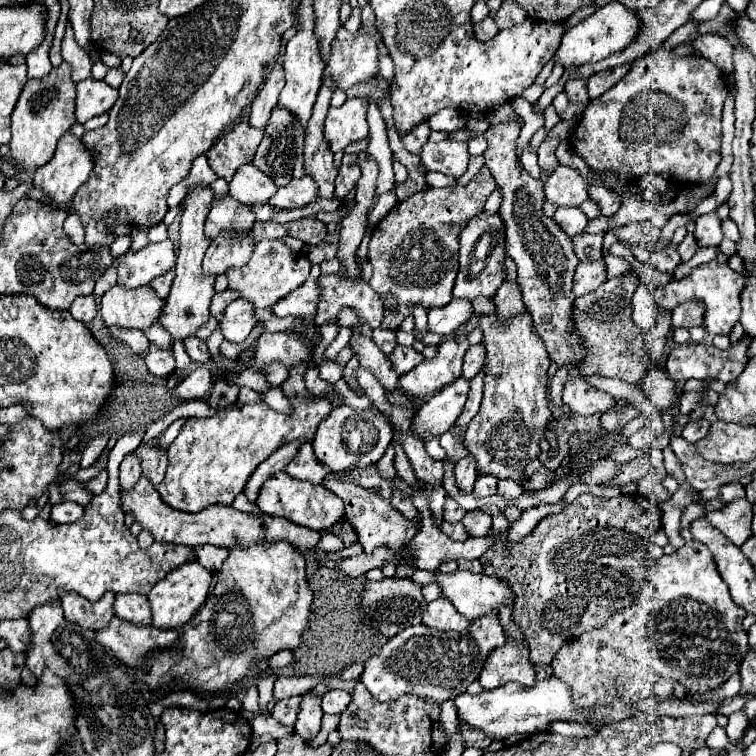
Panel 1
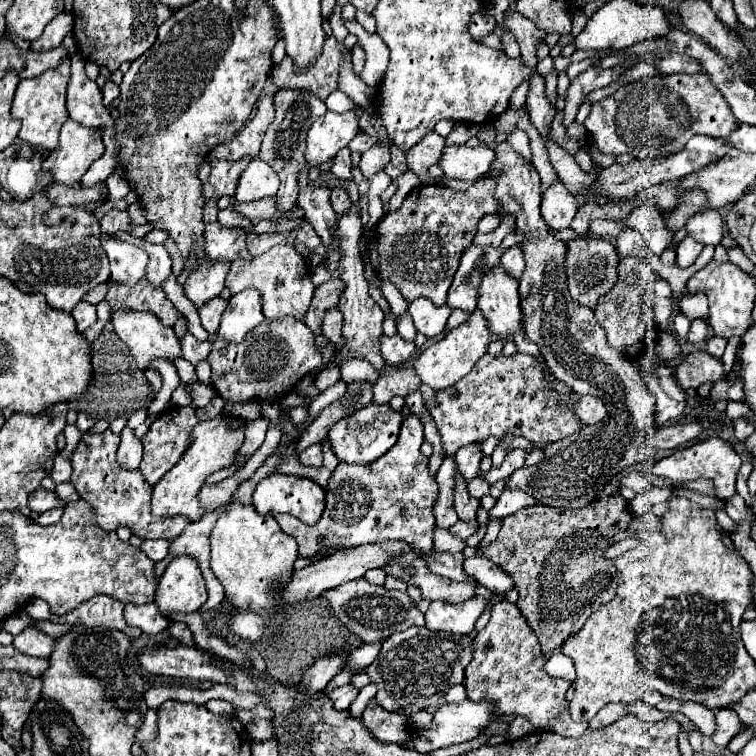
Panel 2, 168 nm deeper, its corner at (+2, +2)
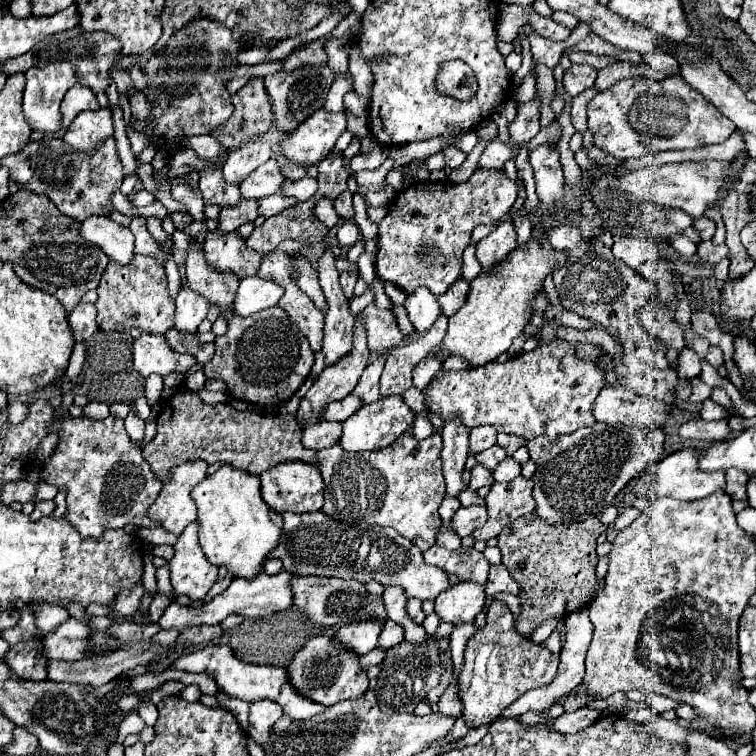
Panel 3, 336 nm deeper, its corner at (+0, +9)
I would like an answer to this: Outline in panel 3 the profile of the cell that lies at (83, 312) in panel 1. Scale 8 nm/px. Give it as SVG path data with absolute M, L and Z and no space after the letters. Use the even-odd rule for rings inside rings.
M79 304L69 314L69 324L73 328L75 340L87 340L97 332L97 320L95 320L95 304Z

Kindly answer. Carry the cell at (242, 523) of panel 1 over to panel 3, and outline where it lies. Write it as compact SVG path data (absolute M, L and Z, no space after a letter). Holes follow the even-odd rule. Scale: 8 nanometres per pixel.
M63 416L53 426L49 426L49 432L59 434L59 444L53 452L53 456L47 460L43 476L47 484L53 484L57 488L67 486L67 520L77 528L77 532L83 538L97 538L105 530L111 528L123 528L127 524L135 524L139 528L159 528L159 522L151 520L147 516L147 508L156 500L163 487L163 482L151 472L151 466L141 456L141 446L133 444L127 438L123 420L107 416L105 420L91 420L85 416L71 418Z

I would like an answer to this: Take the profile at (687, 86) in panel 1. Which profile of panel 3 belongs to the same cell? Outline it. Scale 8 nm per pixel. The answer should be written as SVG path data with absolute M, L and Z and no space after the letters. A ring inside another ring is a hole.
M669 76L661 82L649 78L621 80L609 90L595 94L587 106L587 116L595 146L619 160L639 158L649 152L719 144L735 132L735 124L715 110L703 94L687 86L681 76Z

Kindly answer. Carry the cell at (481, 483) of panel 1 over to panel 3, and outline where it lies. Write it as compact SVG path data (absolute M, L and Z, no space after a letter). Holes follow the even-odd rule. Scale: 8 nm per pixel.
M479 464L471 470L471 482L469 482L471 490L479 490L481 486L491 486L493 482L495 480L493 480L493 472L491 470L487 470L487 468L479 466Z

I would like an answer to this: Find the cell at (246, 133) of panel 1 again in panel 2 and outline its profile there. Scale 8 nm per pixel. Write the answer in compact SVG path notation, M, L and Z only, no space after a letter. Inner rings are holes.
M213 159L209 181L203 183L205 201L217 201L221 197L233 197L241 173L247 169L249 161L239 161L237 165L229 165L229 161Z

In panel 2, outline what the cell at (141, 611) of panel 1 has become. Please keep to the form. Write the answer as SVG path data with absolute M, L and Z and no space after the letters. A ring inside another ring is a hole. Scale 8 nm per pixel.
M155 603L125 605L125 619L129 627L139 627L147 635L157 635L169 627L169 619L157 609Z

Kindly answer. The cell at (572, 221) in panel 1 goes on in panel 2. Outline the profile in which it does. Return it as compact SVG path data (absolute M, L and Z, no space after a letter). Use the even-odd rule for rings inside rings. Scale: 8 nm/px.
M553 183L549 189L543 191L541 217L551 229L555 231L567 229L577 209L579 209L579 201L575 201L575 197L569 195L561 183Z

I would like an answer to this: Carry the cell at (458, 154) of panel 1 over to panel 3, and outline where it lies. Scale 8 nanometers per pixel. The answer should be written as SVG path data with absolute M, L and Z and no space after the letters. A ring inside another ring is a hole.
M495 140L495 142L485 146L485 150L479 158L479 168L497 168L497 170L501 170L505 160L509 160L515 152L517 152L517 148L513 150L511 146Z

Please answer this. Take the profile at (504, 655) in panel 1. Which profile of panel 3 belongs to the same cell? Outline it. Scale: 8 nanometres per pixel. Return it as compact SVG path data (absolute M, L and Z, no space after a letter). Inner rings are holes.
M493 602L489 606L489 612L487 612L487 624L485 624L485 628L477 630L469 638L469 642L467 642L465 664L463 664L461 674L457 676L459 696L461 696L461 702L463 702L463 718L467 720L467 724L471 728L477 728L481 724L493 722L495 718L501 716L501 712L509 704L513 704L527 690L551 684L553 678L555 678L555 674L557 674L557 668L559 668L559 656L551 654L551 650L545 644L535 644L533 640L521 636L515 630L515 618L513 618L513 612L509 610L509 606L503 604L503 602Z

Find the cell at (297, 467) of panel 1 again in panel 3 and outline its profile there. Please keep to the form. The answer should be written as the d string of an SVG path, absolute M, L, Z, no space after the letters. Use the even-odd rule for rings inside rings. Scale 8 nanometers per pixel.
M319 422L313 426L307 426L303 430L303 446L309 450L325 450L327 446L339 443L341 438L341 422Z

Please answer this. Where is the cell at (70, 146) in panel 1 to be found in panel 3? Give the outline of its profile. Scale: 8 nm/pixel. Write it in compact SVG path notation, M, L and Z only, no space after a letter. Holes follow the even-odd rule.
M101 108L97 112L81 112L69 124L63 140L79 152L95 154L99 146L113 134L111 110Z

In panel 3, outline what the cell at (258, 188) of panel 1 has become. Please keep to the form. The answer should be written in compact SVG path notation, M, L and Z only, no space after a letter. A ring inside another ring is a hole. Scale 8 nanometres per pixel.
M271 158L265 164L261 164L259 168L255 168L241 184L241 196L243 198L263 198L269 194L275 194L281 190L283 184L283 174L279 172L279 164Z

